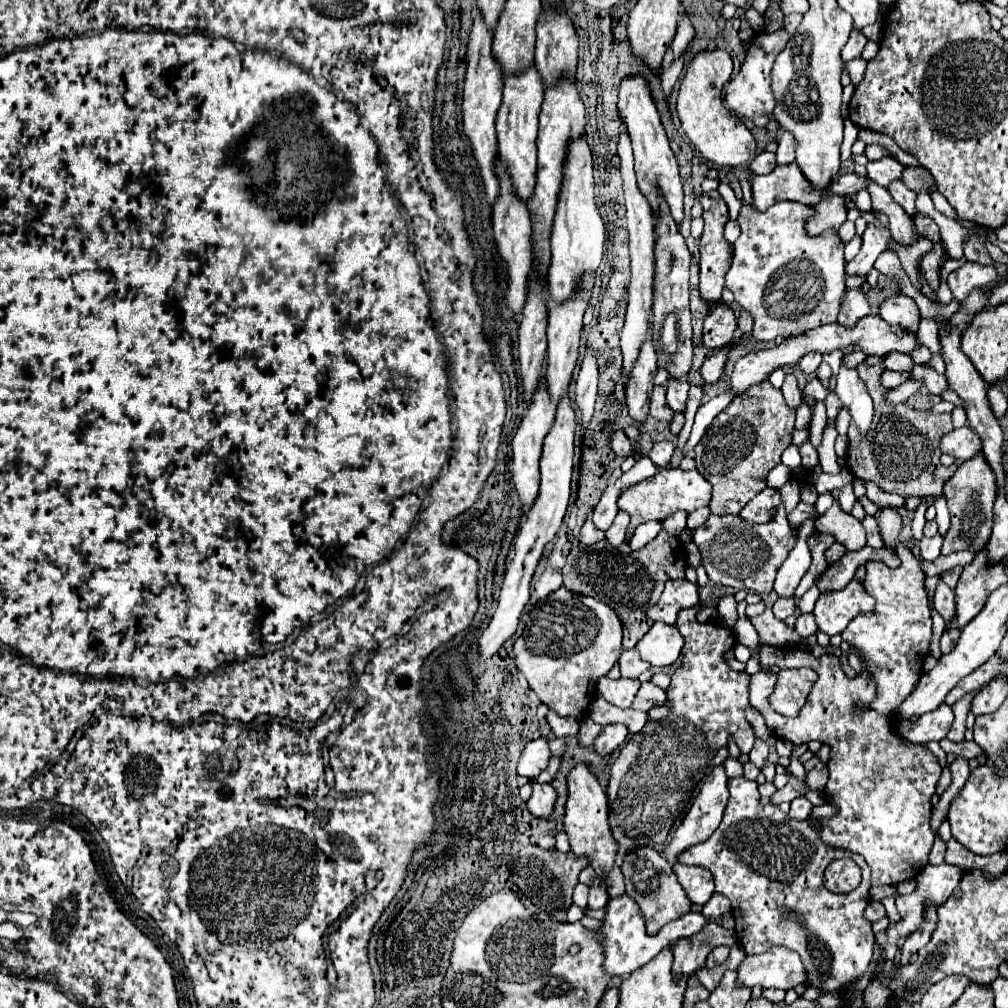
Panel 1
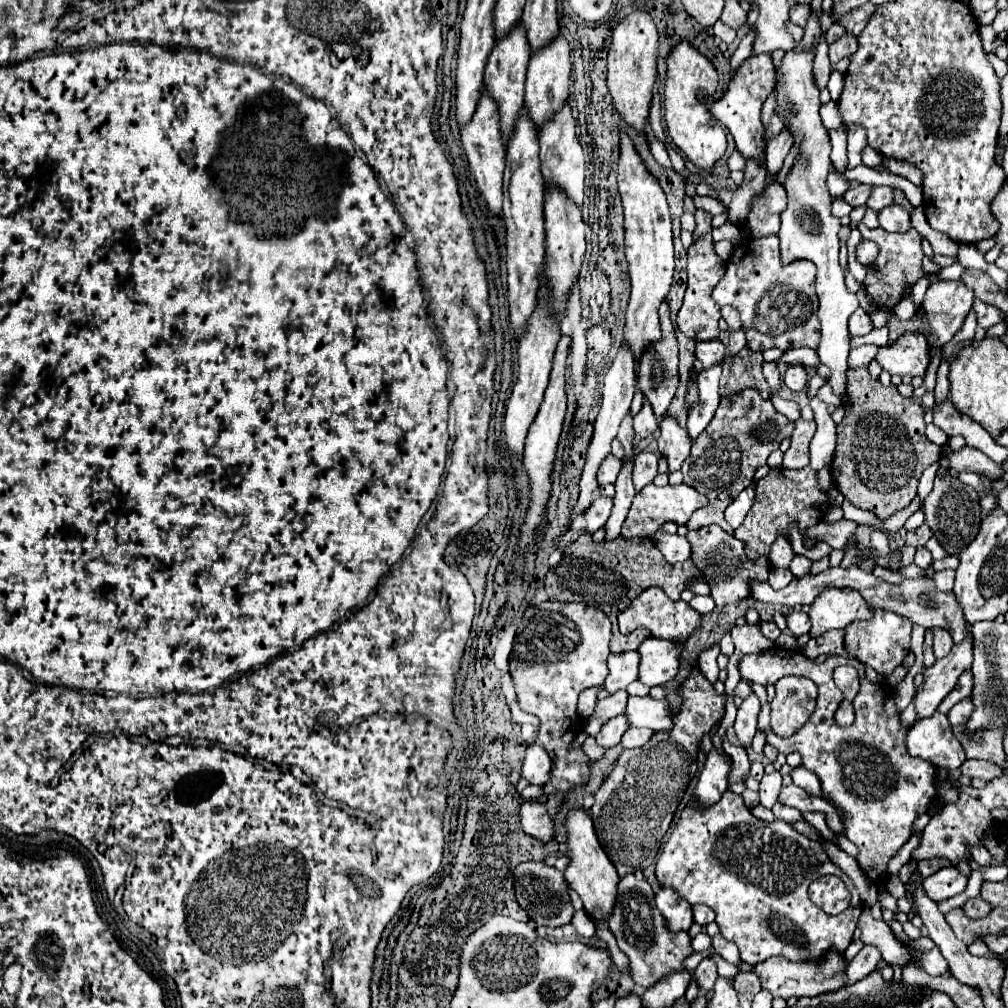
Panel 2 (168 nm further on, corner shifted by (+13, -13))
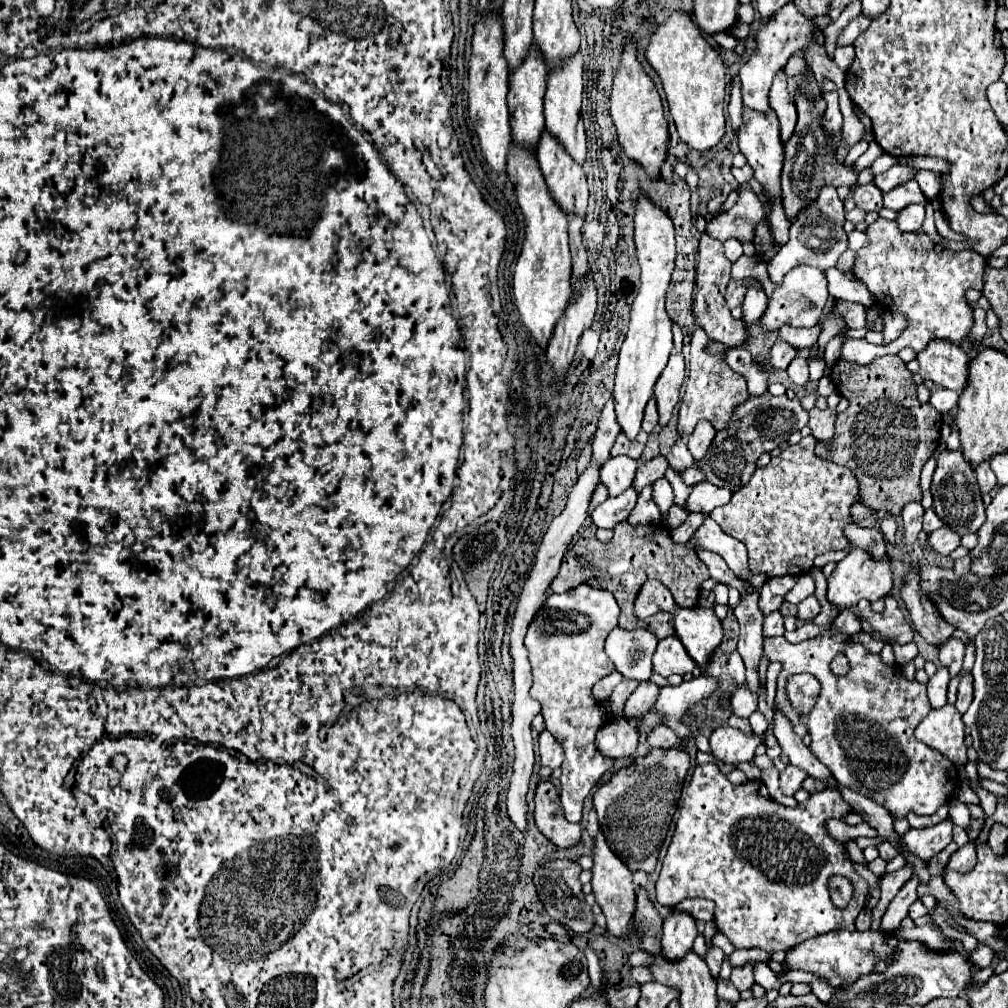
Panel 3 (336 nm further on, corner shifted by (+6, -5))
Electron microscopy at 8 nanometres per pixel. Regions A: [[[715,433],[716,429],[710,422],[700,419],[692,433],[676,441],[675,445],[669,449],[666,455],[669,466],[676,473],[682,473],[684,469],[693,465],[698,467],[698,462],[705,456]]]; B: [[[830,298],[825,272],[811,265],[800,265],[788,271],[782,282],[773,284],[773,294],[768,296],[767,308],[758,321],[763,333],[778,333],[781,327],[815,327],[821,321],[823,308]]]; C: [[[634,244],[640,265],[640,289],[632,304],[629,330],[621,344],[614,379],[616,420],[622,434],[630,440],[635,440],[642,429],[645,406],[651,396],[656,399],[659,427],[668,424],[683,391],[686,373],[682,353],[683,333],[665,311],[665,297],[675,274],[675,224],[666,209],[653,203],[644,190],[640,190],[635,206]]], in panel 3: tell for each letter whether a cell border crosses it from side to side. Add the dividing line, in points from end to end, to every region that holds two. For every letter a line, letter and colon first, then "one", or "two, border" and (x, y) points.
A: two, border (683, 438), (688, 451), (694, 464)
B: one
C: two, border (674, 324), (671, 327), (672, 350), (654, 383), (654, 395)

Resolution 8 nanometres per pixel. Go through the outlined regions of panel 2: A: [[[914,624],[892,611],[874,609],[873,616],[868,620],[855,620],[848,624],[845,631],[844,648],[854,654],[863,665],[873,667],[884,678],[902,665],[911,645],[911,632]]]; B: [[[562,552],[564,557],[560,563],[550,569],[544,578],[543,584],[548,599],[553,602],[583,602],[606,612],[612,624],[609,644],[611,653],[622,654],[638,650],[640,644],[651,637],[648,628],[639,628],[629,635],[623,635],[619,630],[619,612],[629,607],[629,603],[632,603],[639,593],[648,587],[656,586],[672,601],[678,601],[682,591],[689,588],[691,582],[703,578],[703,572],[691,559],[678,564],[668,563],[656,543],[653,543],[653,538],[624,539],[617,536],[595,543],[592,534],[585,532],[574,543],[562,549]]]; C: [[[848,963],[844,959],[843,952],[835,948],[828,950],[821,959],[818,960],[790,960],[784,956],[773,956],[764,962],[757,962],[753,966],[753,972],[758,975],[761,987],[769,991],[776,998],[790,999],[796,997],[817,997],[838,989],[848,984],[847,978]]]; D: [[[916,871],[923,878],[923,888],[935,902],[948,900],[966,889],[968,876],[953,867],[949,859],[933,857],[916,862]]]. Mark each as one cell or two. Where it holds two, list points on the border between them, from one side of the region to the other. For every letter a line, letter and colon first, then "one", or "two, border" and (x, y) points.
A: one
B: one
C: one
D: two, border (951, 864), (942, 866), (937, 871), (923, 878)

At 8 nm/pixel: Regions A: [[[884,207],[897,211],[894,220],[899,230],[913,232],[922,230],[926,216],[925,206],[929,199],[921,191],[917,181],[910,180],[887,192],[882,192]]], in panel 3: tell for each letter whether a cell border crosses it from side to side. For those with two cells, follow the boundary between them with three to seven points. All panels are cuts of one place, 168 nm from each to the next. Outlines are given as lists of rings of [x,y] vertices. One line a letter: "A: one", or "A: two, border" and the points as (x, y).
A: two, border (924, 206), (911, 203), (897, 211)

